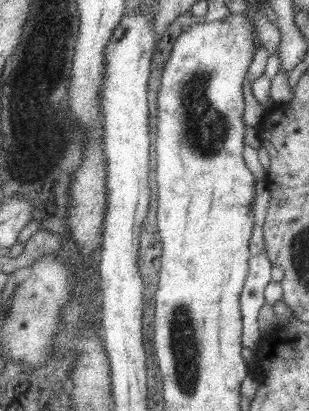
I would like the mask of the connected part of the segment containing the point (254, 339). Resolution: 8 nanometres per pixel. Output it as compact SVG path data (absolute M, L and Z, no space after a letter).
M266 251L252 256L239 298L243 322L242 346L253 350L256 350L262 339L258 317L265 303L265 288L270 284L272 267Z

